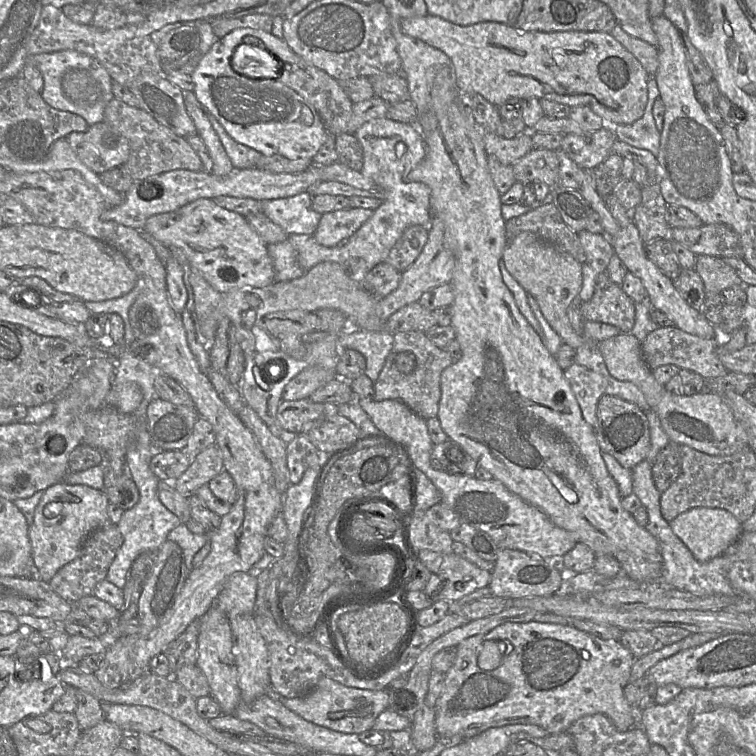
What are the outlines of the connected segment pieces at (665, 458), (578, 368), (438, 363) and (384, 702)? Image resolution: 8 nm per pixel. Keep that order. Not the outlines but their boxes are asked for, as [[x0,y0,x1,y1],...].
[[652,443,681,493],[563,340,649,428],[374,332,453,420],[281,676,389,735]]

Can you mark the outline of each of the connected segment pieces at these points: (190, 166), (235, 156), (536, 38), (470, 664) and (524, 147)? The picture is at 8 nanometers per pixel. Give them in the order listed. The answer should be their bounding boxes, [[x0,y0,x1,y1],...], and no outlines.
[[104,98,204,182],[207,113,262,170],[401,14,649,125],[435,621,638,745],[483,131,533,165]]

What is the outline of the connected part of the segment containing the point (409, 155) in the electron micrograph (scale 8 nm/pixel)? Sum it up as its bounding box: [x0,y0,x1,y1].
[288,117,431,273]

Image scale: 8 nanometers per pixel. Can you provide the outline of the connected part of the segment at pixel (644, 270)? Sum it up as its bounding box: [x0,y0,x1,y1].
[611,222,716,339]

